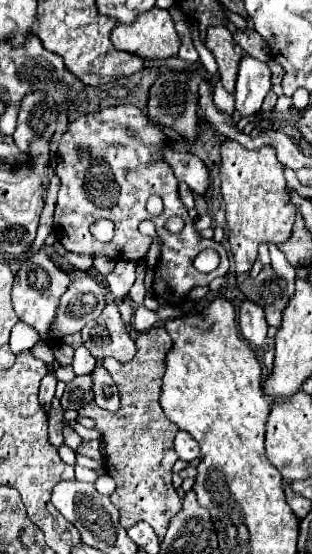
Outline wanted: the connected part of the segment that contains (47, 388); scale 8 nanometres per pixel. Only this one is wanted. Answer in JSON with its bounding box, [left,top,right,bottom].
[39,371,57,413]

